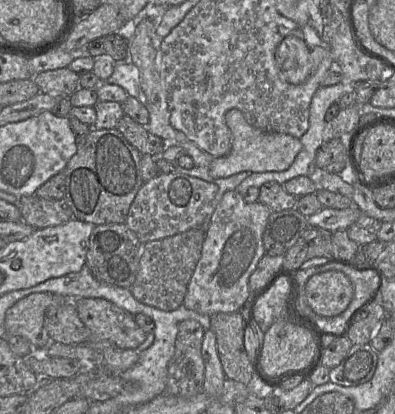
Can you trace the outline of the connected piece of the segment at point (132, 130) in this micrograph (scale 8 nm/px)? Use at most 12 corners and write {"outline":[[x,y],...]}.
{"outline":[[129,116],[116,129],[142,156],[161,157],[163,140]]}

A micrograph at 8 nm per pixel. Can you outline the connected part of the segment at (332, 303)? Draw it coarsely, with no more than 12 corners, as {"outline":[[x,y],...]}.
{"outline":[[340,271],[311,276],[305,287],[320,316],[341,314],[353,298]]}

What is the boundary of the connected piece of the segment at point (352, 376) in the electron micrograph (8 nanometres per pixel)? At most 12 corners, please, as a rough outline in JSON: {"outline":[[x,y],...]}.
{"outline":[[352,344],[329,380],[341,386],[368,382],[378,353]]}

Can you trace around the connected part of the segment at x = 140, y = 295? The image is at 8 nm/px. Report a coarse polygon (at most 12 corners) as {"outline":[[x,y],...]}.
{"outline":[[205,227],[143,245],[130,290],[163,311],[183,304]]}

